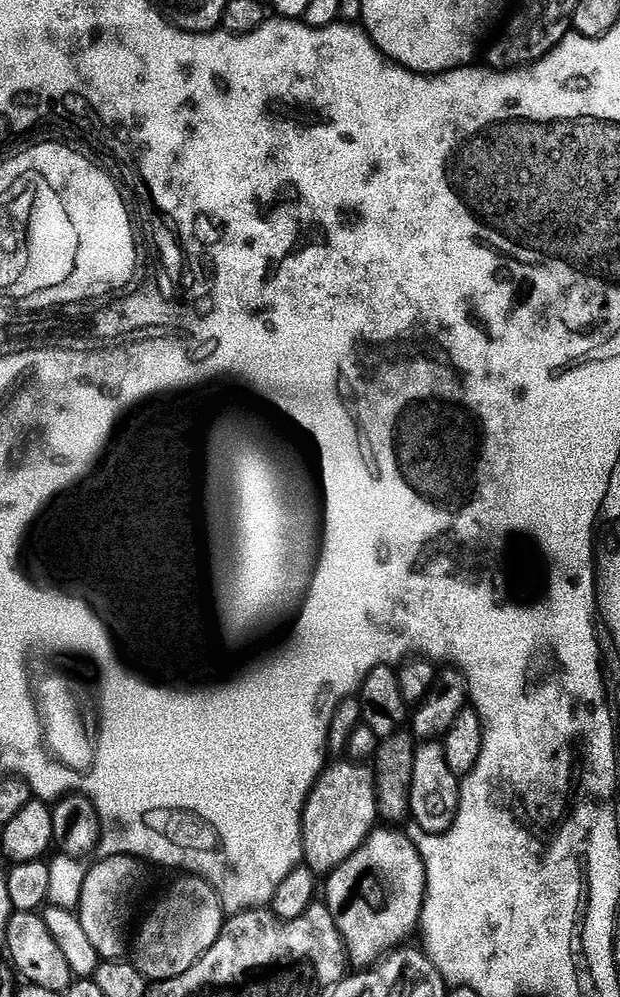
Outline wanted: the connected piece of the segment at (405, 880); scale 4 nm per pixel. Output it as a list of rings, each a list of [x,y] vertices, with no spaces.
[[[388,836],[388,852],[364,860],[362,878],[344,884],[336,876],[336,880],[326,880],[326,890],[326,903],[344,940],[347,959],[364,970],[400,948],[407,941],[404,939],[419,929],[426,890],[424,860],[416,848],[408,848],[408,844],[400,844],[400,840]]]

